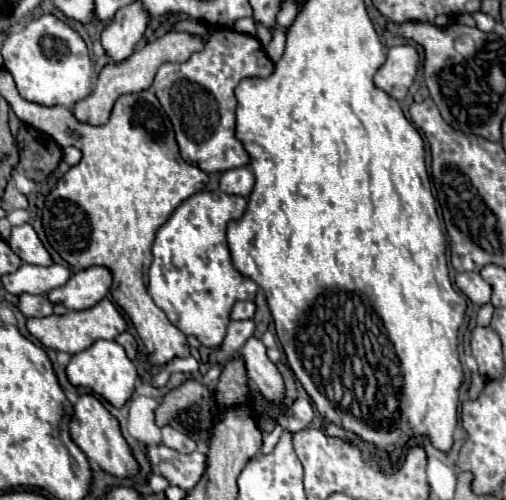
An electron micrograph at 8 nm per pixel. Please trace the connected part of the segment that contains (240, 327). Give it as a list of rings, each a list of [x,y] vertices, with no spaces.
[[[230,320],[228,334],[220,350],[214,350],[212,362],[224,362],[234,350],[238,350],[254,332],[254,320]]]

